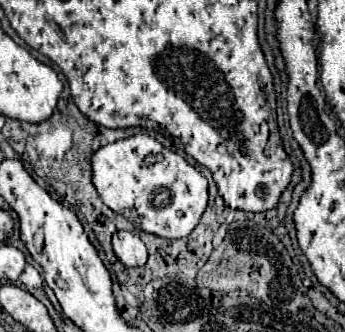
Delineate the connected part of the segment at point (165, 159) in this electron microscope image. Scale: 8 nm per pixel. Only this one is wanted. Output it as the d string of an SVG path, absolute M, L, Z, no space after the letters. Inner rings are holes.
M135 134L125 140L117 140L99 148L93 158L93 184L103 200L113 212L125 216L141 232L155 234L161 238L185 238L199 224L199 218L207 206L207 180L199 170L187 164L187 160L167 148L163 148L155 138L147 134Z

